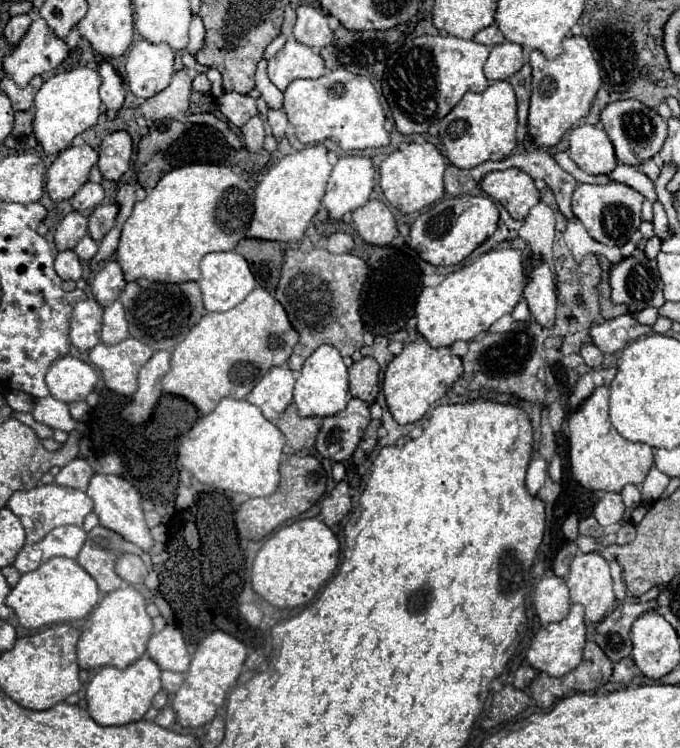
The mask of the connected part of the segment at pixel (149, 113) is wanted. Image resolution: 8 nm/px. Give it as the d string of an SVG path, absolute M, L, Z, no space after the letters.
M184 70L174 72L168 88L164 88L160 94L144 100L140 104L140 112L146 120L174 118L174 120L184 122L186 110L190 104L190 92L192 92L192 76Z

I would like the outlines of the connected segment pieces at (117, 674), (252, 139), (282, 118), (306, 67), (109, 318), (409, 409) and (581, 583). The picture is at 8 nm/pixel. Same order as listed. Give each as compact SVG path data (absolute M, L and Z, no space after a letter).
M142 656L140 660L136 660L132 666L124 668L124 670L104 666L88 682L88 688L86 688L88 712L90 712L92 720L98 722L100 726L124 726L130 722L138 722L148 712L152 698L156 696L156 692L160 688L162 688L160 686L160 668L148 656Z
M258 116L250 118L250 120L240 128L240 132L242 132L242 140L244 140L244 144L246 144L248 150L252 150L252 152L262 150L262 142L264 142L266 132L264 132L264 124L262 124L262 120L260 120Z
M268 110L268 124L270 124L270 128L272 128L272 136L274 136L278 142L280 142L280 140L288 134L288 130L290 130L284 110Z
M288 40L284 48L268 60L268 76L278 90L296 78L320 78L324 74L324 60L320 54L296 40Z
M116 300L108 308L104 308L104 324L100 330L100 342L118 344L128 338L128 322L124 316L124 306Z
M408 342L398 356L394 356L384 372L384 396L390 414L398 424L418 422L426 410L440 400L448 388L462 376L462 360L450 348L430 348L428 342Z
M578 554L572 560L566 584L572 604L584 606L586 624L600 622L614 608L616 598L612 592L610 568L600 554Z

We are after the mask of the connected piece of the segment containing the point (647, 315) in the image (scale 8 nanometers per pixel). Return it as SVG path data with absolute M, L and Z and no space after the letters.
M644 308L642 312L636 314L636 320L638 320L640 324L644 324L644 326L654 326L656 318L658 318L658 310L656 310L656 308Z

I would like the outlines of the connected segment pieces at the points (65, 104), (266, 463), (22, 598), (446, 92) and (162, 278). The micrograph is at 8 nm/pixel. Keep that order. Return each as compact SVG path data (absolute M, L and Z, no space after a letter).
M76 66L68 72L56 74L46 80L34 98L36 116L34 116L34 136L42 144L46 154L58 154L70 146L74 136L92 128L100 118L100 88L102 80L98 70L88 66Z
M246 396L237 400L222 398L214 412L198 418L178 446L176 466L180 484L175 507L178 511L189 509L203 492L226 494L234 509L250 498L270 496L280 486L280 464L288 456L308 456L308 450L290 454L286 448L284 434L262 416L260 408L247 402Z
M52 558L40 564L40 568L22 574L20 582L10 590L6 604L16 612L20 626L34 632L30 636L54 624L72 624L80 630L82 636L86 620L108 593L102 594L100 588L96 588L94 578L76 562L76 558Z
M418 36L396 50L396 56L386 64L382 90L398 132L428 132L428 128L442 120L466 92L484 92L488 88L488 80L482 68L488 54L490 50L484 44L456 36Z
M190 164L176 168L162 176L162 180L146 194L142 202L136 202L130 218L126 220L116 252L116 260L122 266L126 282L146 278L152 282L188 282L200 278L200 260L208 252L228 252L244 238L252 212L254 212L254 188L248 180L236 174L230 166L222 164Z

